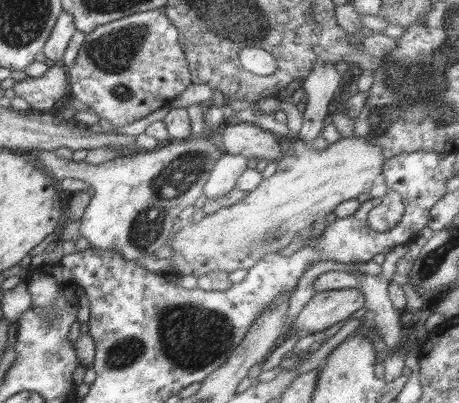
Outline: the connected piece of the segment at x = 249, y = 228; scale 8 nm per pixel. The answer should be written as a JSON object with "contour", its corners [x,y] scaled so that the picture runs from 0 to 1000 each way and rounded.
{"contour":[[[749,340],[708,372],[678,370],[651,347],[638,350],[634,385],[617,380],[601,424],[510,511],[444,533],[431,553],[412,546],[370,588],[366,610],[381,623],[370,643],[373,677],[425,685],[453,672],[540,670],[582,628],[623,613],[654,566],[699,548],[745,499],[773,494],[828,449],[837,390],[832,375],[793,345]]]}

